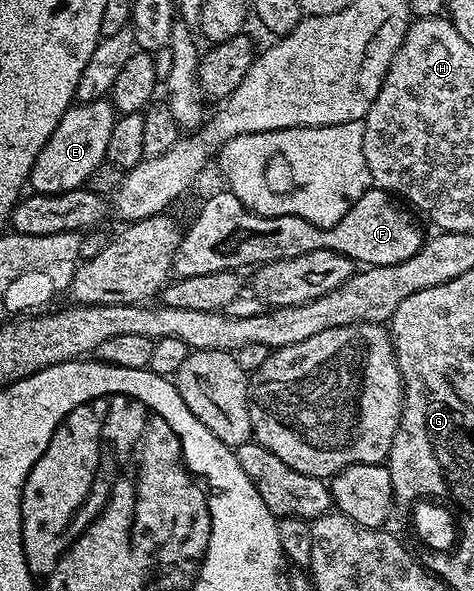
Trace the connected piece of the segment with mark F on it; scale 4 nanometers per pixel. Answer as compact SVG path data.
M377 187L369 188L337 225L330 228L316 227L316 235L328 235L328 243L320 243L320 246L328 251L336 251L364 267L385 267L409 260L414 253L420 251L424 233L416 221L417 216L393 202L395 200L389 192Z

